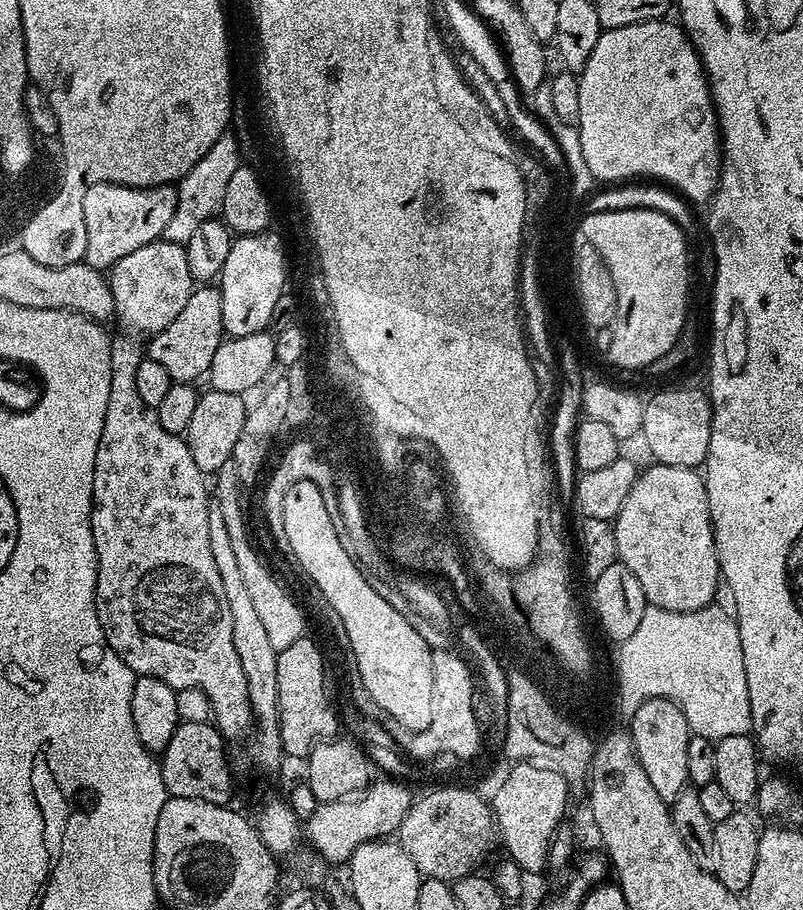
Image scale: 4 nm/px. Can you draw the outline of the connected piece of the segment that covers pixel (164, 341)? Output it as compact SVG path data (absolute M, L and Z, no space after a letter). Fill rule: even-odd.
M200 286L192 291L190 302L186 302L186 306L179 312L178 318L174 318L174 322L170 322L170 326L166 326L166 330L162 330L147 341L146 356L147 359L160 363L166 369L166 374L170 374L172 381L196 382L199 381L199 376L203 377L207 373L214 359L214 354L217 353L220 344L225 339L226 333L222 322L222 298L219 287Z

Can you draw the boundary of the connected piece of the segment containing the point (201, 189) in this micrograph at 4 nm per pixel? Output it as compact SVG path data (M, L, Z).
M232 134L220 136L218 142L214 142L214 146L210 146L210 150L202 154L200 161L178 181L178 206L174 210L174 218L170 218L170 226L166 226L163 239L187 245L190 234L194 234L194 230L198 230L202 222L213 219L220 212L222 198L226 198L226 186L234 175L234 170L240 167L242 160L239 142Z

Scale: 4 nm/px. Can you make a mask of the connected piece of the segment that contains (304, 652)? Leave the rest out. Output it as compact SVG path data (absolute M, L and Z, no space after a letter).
M305 634L298 642L277 652L278 706L280 707L280 747L292 756L306 758L317 744L335 737L338 712L332 709L332 700L324 681L325 657L321 645Z

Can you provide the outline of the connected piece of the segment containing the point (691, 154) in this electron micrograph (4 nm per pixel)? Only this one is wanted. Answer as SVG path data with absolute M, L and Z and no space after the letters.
M668 18L647 20L601 31L590 62L586 62L584 71L578 76L582 154L597 181L628 182L633 179L631 176L653 176L653 181L671 186L689 201L708 202L720 185L722 163L716 106L712 103L712 91L708 88L699 52L683 27L670 21Z

